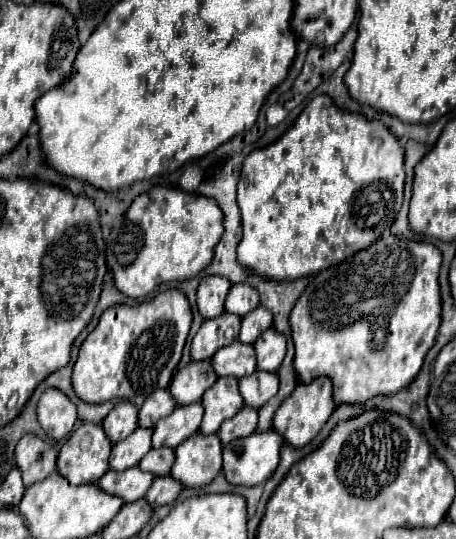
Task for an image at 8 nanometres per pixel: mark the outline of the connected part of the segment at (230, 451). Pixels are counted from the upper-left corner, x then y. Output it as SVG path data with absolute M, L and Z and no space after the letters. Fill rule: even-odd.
M275 430L253 432L223 446L223 474L237 486L255 486L271 478L281 458L283 438Z

